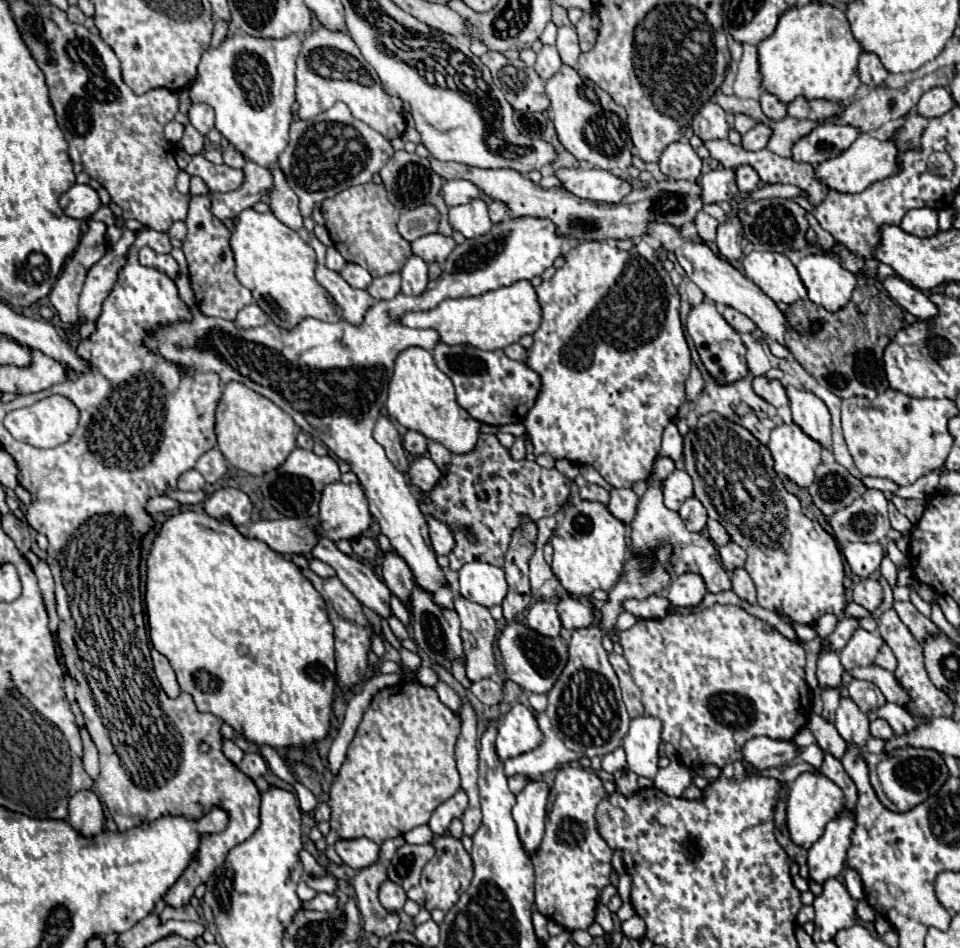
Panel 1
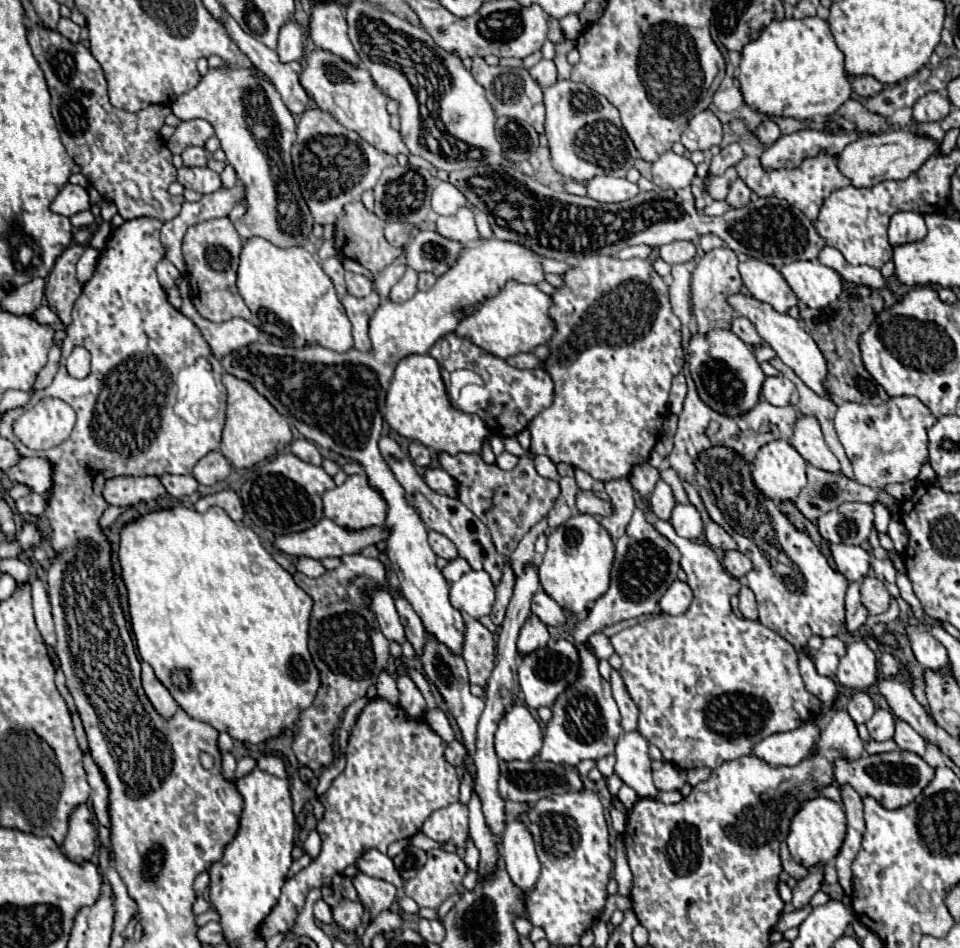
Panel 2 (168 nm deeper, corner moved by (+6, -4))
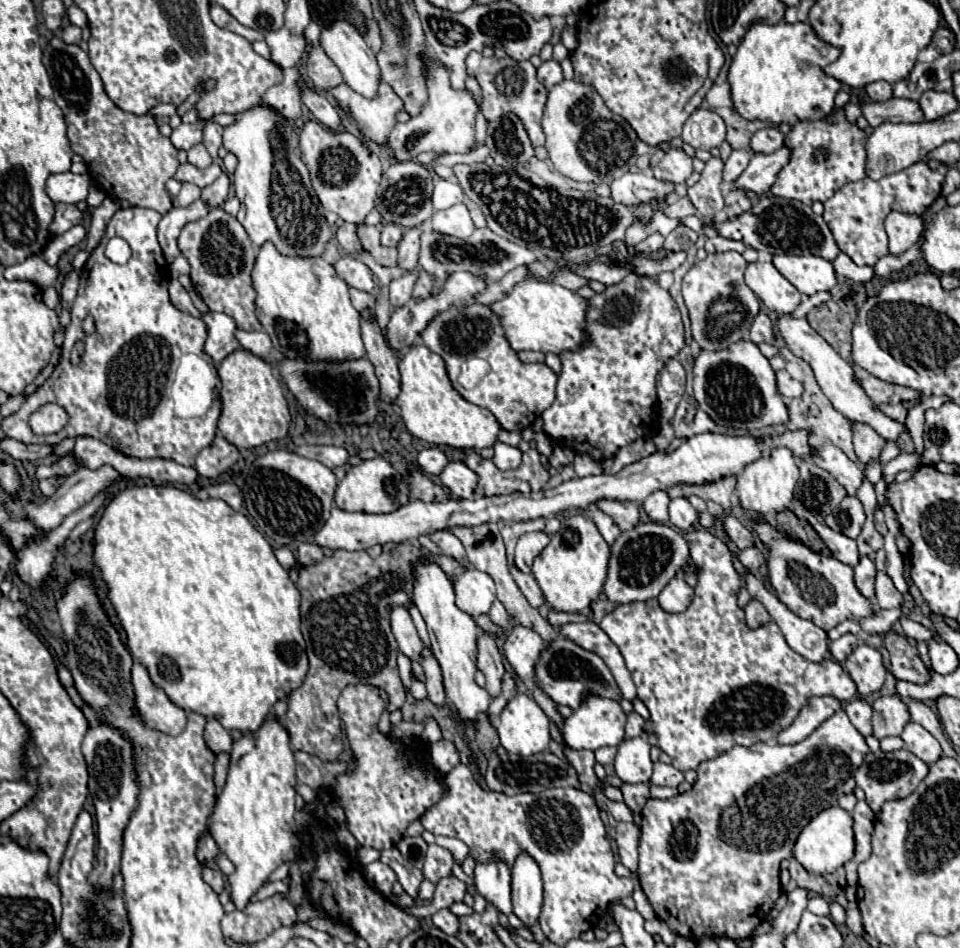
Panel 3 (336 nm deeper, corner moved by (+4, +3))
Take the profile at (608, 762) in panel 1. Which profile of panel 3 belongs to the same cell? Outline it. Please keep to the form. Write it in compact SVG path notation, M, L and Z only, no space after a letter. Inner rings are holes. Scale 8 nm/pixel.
M601 747L601 749L595 751L595 757L597 757L597 761L603 763L603 765L613 765L615 751L617 751L617 747Z

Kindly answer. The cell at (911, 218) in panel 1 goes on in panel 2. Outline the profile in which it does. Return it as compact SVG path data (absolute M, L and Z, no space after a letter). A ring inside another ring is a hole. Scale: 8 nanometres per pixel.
M897 212L891 218L891 224L889 224L891 246L921 240L921 238L925 238L925 234L927 234L925 220L917 212Z

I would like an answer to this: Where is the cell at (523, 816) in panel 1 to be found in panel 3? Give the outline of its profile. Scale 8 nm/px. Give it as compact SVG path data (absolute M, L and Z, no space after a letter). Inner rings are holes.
M521 853L513 865L511 887L513 887L513 913L527 927L533 927L541 913L543 883L537 863L527 853Z

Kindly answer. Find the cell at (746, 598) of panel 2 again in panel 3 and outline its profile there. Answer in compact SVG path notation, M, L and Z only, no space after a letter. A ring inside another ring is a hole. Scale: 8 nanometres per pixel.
M751 599L751 603L745 607L745 615L747 615L747 625L751 627L751 629L757 629L757 627L761 627L761 625L765 625L765 623L769 623L771 621L771 615L765 611L765 607L759 603L759 601L755 601L755 599Z

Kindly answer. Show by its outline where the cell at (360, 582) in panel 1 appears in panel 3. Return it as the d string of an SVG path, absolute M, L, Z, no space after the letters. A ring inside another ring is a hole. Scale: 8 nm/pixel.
M393 607L391 627L393 627L393 633L395 633L395 639L399 643L401 653L407 655L411 661L419 661L419 655L423 651L423 643L417 635L417 629L413 625L409 611L403 607Z

